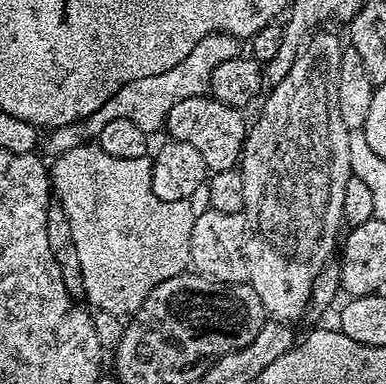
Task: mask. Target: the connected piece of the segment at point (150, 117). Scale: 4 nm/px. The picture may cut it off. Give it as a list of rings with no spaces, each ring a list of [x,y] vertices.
[[[208,34],[203,40],[199,40],[199,44],[195,44],[195,48],[191,48],[191,52],[187,52],[187,56],[183,56],[183,60],[179,60],[179,64],[175,64],[175,68],[167,68],[167,72],[159,72],[159,76],[143,76],[143,80],[131,80],[131,84],[123,84],[123,88],[119,88],[119,92],[115,92],[115,96],[111,96],[111,100],[107,100],[103,108],[91,112],[91,116],[80,118],[71,124],[52,127],[46,133],[49,135],[46,138],[44,135],[40,143],[40,153],[49,160],[63,156],[63,152],[71,152],[71,148],[92,143],[99,132],[103,132],[106,124],[120,118],[131,120],[131,124],[139,124],[145,134],[156,135],[156,130],[160,131],[164,127],[175,104],[182,100],[200,98],[208,91],[211,72],[215,72],[215,68],[219,68],[219,64],[223,64],[225,60],[238,57],[237,46],[238,39],[232,38],[230,34]]]

